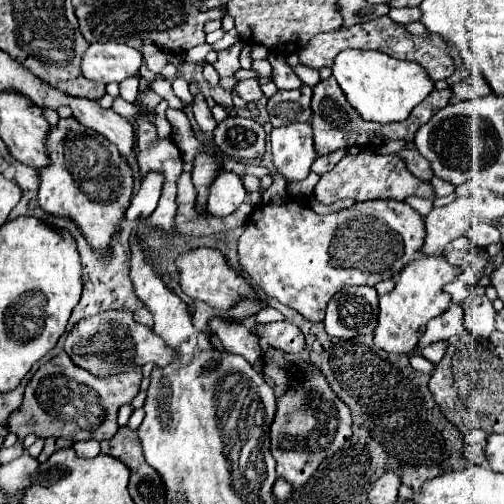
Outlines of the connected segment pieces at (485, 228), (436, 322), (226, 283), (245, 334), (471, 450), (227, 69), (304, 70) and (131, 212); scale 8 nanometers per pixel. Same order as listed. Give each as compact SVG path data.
M475 222L475 224L469 228L467 238L469 238L473 244L485 248L485 246L491 244L491 242L499 242L499 230L497 230L493 224Z
M451 304L447 308L447 312L443 312L441 316L433 318L429 324L427 324L427 330L425 334L421 336L417 348L419 352L435 342L441 342L441 340L451 340L453 336L457 336L461 330L465 330L465 324L463 324L463 308L459 304Z
M193 248L185 254L181 254L175 260L175 264L177 264L177 270L179 270L181 290L187 296L205 302L205 304L209 304L211 308L215 308L219 312L225 312L227 308L231 308L235 304L235 300L241 300L241 296L255 296L249 282L229 268L225 256L219 250Z
M213 316L209 324L227 352L243 356L253 368L263 372L263 348L259 346L259 340L251 336L251 330L245 324L223 324L219 316Z
M471 444L471 446L465 446L463 450L465 450L465 452L463 452L463 456L465 456L465 460L467 460L467 462L479 465L485 462L485 454L481 446L477 446L477 444Z
M235 42L231 48L221 50L217 62L213 64L213 68L219 72L219 86L225 90L231 90L233 84L237 82L235 72L241 68L239 64L239 52L241 52L241 42Z
M297 64L293 70L295 70L295 74L301 78L301 82L307 84L307 86L311 86L311 88L319 82L319 72L313 70L313 68L307 68L307 66L303 66L303 64Z
M153 170L147 172L143 176L143 182L139 186L139 191L132 198L125 214L125 219L135 220L138 214L139 218L145 218L147 214L151 214L159 202L163 182L165 182L165 176L161 172L153 172Z

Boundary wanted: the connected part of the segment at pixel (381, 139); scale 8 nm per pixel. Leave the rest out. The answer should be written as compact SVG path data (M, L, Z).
M331 76L327 80L321 80L315 88L313 88L313 100L311 100L311 108L313 108L313 128L315 128L315 152L317 156L323 156L323 154L331 154L339 148L351 148L351 146L359 146L359 148L369 148L369 150L375 150L379 146L383 146L385 142L389 140L395 140L395 138L403 138L407 140L409 144L413 142L413 136L415 132L423 126L423 122L429 122L431 116L435 112L439 112L441 108L445 108L453 98L453 92L451 88L445 88L445 90L433 90L411 114L409 120L405 122L399 122L399 124L389 124L389 126L381 126L381 124L375 124L375 122L365 122L365 120L359 120L359 114L347 104L345 96L343 96L343 90L339 88L337 80Z

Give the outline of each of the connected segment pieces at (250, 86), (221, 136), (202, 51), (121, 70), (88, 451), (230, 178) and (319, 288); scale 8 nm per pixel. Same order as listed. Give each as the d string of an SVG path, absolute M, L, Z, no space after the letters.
M241 80L241 82L235 86L235 90L237 90L237 92L241 94L241 98L247 100L247 102L257 102L257 100L263 96L257 80Z
M227 118L215 128L217 148L239 160L255 160L265 154L265 130L253 118Z
M201 44L201 46L193 48L191 52L187 52L183 58L185 58L187 62L199 62L199 60L203 60L203 58L207 56L207 52L211 52L211 50L213 50L213 46L209 46L209 44Z
M119 42L91 44L83 56L81 70L83 76L87 76L89 80L109 84L109 82L123 82L125 78L135 76L139 72L141 62L143 54L127 44Z
M87 440L87 442L75 442L73 450L81 458L95 458L99 454L99 442L97 440Z
M223 170L219 172L219 180L211 184L211 196L207 200L207 210L211 216L217 216L217 218L229 216L245 202L245 196L247 192L243 188L241 178L233 172Z
M289 198L285 204L261 204L253 210L243 234L239 236L239 264L243 266L243 270L251 276L251 280L271 298L279 300L281 304L297 310L301 316L305 316L307 320L311 322L323 322L323 316L325 316L325 308L327 308L327 302L333 298L335 292L339 292L341 288L345 286L375 286L377 282L381 280L387 280L395 274L399 274L413 258L415 258L415 252L421 250L425 242L425 224L423 224L423 218L419 216L417 210L413 210L407 202L401 202L401 200L369 200L369 202L359 202L351 208L345 208L345 210L339 210L339 212L331 212L331 214L315 214L307 202L303 200L297 200L297 198Z

